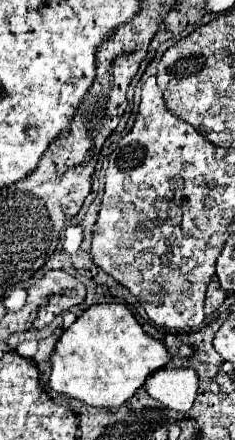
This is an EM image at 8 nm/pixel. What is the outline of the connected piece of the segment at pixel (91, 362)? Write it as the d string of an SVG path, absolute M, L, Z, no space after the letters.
M93 304L59 338L55 352L51 356L53 368L49 384L55 392L69 394L71 398L77 398L89 406L115 408L123 406L139 388L143 388L147 376L165 368L169 360L171 354L167 352L165 344L161 340L151 338L125 304Z

